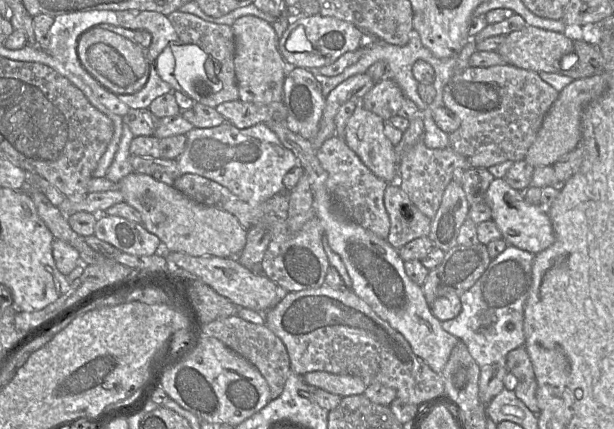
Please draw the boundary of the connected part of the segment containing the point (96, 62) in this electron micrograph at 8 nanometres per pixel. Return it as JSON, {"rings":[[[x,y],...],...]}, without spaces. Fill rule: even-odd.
{"rings":[[[92,27],[83,32],[77,42],[77,54],[81,64],[92,74],[92,67],[116,85],[125,87],[134,83],[146,70],[142,47],[108,29]]]}

